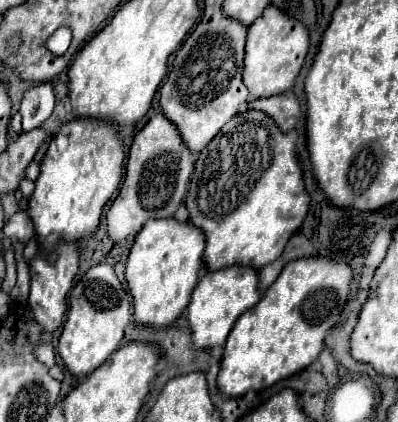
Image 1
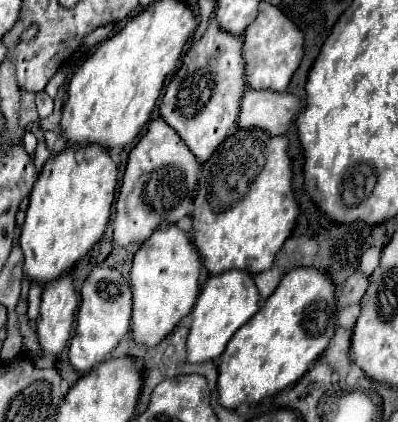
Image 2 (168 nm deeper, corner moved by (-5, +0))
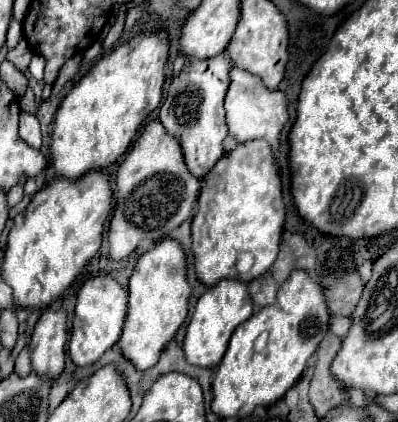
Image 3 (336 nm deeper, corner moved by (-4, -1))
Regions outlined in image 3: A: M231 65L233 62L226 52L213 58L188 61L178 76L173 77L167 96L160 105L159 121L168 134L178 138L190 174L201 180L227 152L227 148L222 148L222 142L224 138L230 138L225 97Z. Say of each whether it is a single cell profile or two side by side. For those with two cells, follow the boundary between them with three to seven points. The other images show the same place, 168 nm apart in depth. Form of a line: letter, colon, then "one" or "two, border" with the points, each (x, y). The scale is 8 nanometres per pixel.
A: one

